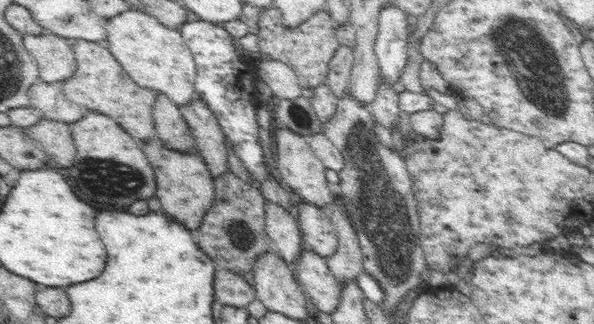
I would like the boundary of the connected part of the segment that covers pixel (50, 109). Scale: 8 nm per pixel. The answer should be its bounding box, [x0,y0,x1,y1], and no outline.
[29,81,87,124]

